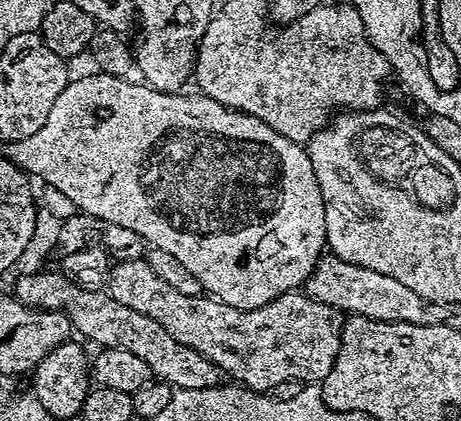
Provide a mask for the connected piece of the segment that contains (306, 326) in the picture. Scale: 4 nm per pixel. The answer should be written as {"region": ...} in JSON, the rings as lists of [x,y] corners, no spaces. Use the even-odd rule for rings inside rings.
{"region":[[[147,258],[113,262],[108,268],[106,290],[118,301],[122,301],[122,305],[130,305],[130,309],[138,309],[138,313],[154,317],[154,321],[158,321],[158,325],[162,325],[162,329],[166,329],[166,333],[174,337],[174,341],[182,341],[182,345],[198,349],[204,357],[214,361],[214,365],[218,365],[229,380],[247,387],[249,391],[268,393],[282,381],[295,378],[303,381],[323,381],[326,373],[330,373],[334,357],[338,355],[340,348],[340,331],[344,328],[345,316],[338,308],[303,293],[277,295],[258,309],[234,309],[222,300],[211,298],[204,293],[180,293],[178,289],[174,289],[174,285],[162,281],[162,277],[154,273]]]}

